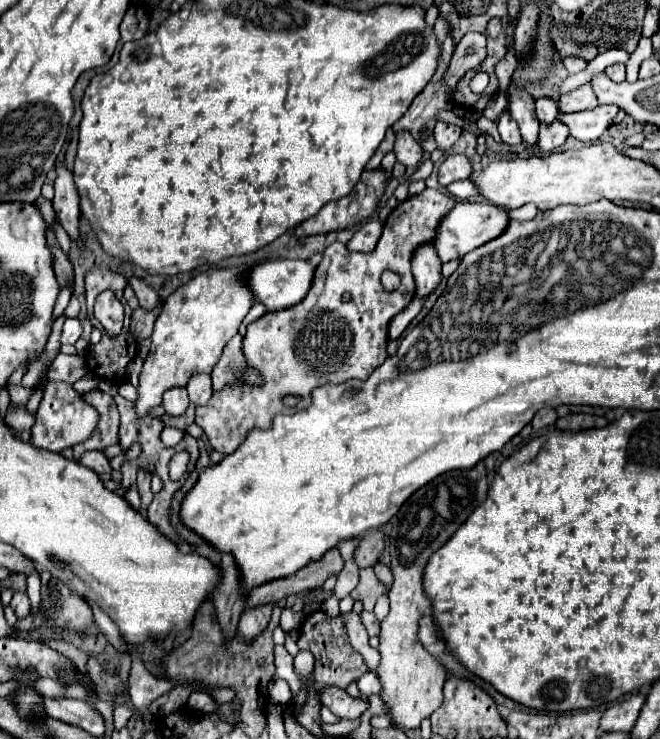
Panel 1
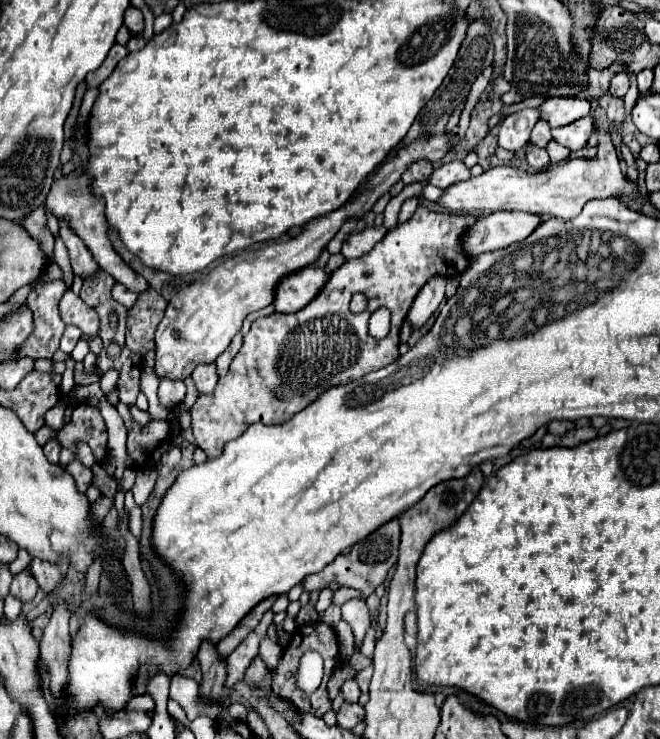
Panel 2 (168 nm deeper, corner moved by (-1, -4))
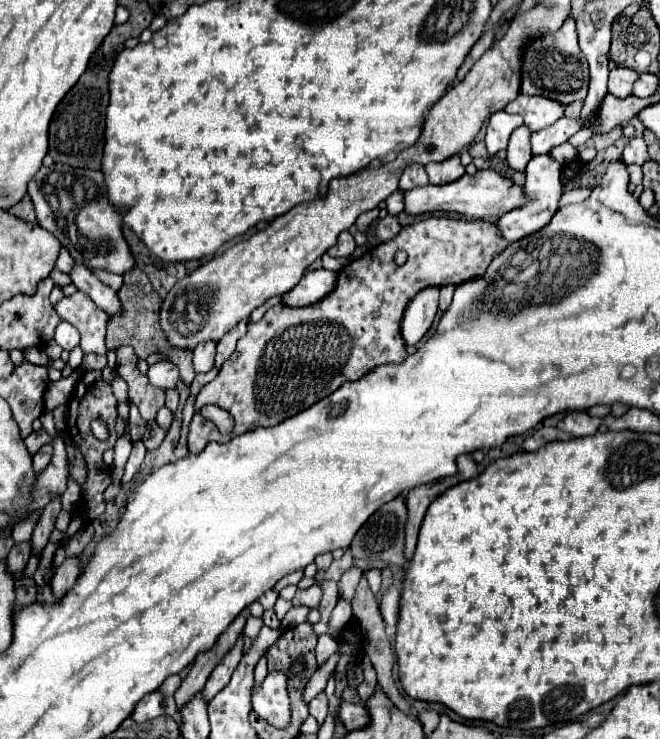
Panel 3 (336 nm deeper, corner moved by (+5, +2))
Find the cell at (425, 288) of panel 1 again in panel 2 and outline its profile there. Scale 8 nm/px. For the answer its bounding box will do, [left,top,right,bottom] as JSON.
[408,279,446,327]

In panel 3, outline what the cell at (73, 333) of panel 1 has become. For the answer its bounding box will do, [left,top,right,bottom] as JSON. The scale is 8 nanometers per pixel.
[54,321,80,349]

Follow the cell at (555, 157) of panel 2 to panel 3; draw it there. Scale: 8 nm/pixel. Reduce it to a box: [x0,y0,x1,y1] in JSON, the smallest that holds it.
[548,143,576,165]

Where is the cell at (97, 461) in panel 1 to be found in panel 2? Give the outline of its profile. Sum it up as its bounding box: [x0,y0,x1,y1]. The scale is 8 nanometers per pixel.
[64,459,92,493]

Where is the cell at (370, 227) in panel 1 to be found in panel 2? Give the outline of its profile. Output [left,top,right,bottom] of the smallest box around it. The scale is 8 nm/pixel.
[342,227,386,259]

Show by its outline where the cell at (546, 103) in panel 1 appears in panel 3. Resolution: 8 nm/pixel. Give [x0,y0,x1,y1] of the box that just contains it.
[506,125,532,171]

